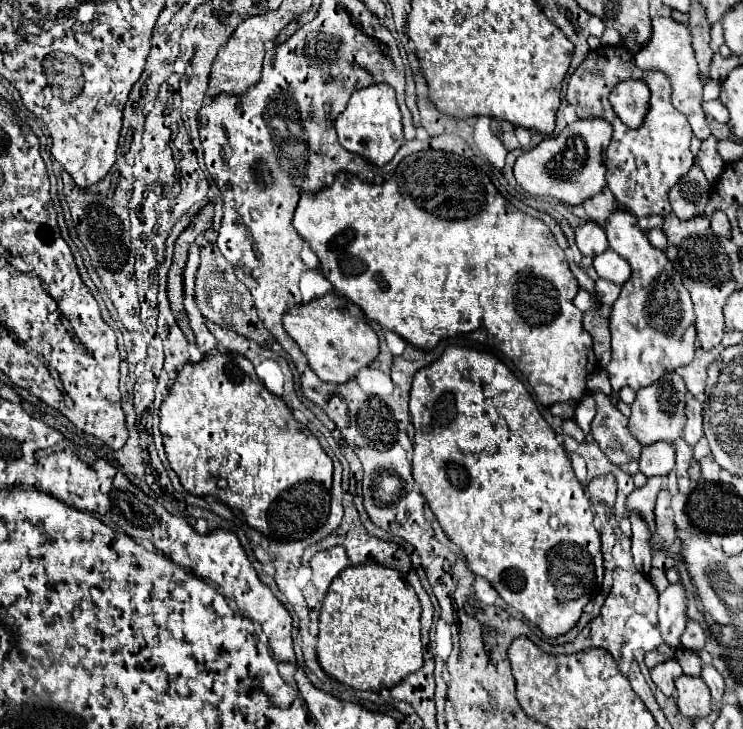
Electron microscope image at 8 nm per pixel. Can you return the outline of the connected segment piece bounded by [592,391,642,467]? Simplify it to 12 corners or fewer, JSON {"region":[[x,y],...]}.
{"region":[[594,391],[594,441],[618,467],[638,459],[642,445],[628,417]]}

